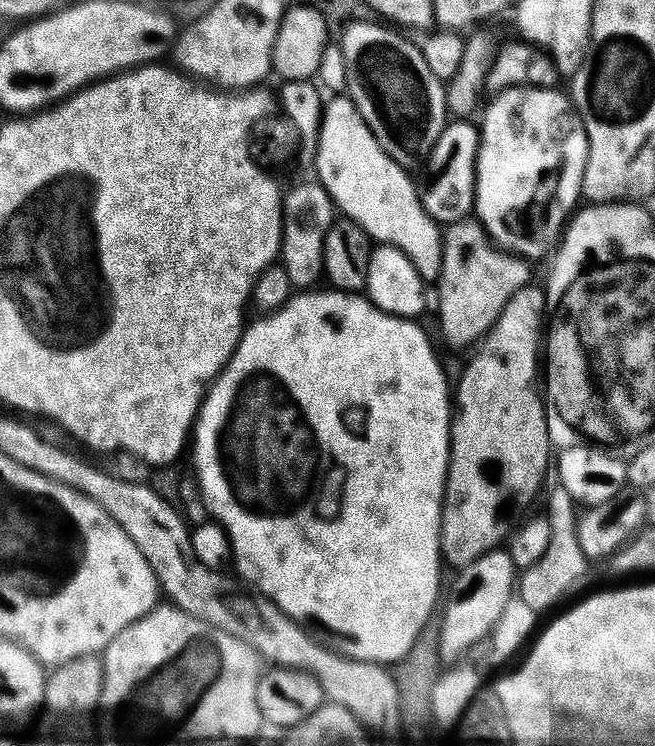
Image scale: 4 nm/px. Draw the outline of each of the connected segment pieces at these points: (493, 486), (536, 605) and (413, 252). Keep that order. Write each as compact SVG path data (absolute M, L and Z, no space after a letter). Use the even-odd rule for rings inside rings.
M528 283L525 288L518 290L506 306L502 306L502 314L491 328L484 333L479 341L476 353L468 360L468 365L464 368L464 373L460 376L460 385L454 388L454 415L450 420L450 439L448 441L448 473L444 483L444 505L440 511L440 550L445 561L459 566L467 566L474 563L480 556L486 555L497 547L500 539L503 541L509 535L508 519L512 512L519 508L524 508L536 496L536 491L544 484L544 475L550 472L550 456L548 460L548 448L550 441L548 438L548 423L544 417L544 402L541 393L538 391L538 361L542 356L542 333L546 328L546 305L544 303L545 289L535 288L535 283Z
M559 486L553 488L548 496L548 512L546 511L550 526L550 546L546 546L546 554L542 554L534 566L523 569L518 576L518 596L536 614L554 607L556 600L590 567L590 561L584 555L576 533L577 505L566 489Z
M340 94L332 101L325 103L322 108L322 119L319 128L319 140L317 142L317 154L314 163L318 183L328 191L328 197L333 205L340 208L347 219L352 220L373 241L384 246L391 246L402 250L406 258L416 268L421 280L425 282L435 281L440 275L440 254L442 251L441 225L428 216L421 200L421 193L412 185L412 180L407 171L394 162L382 150L382 146L374 138L372 131L366 126L366 122L358 114L358 110L348 99L347 95Z

